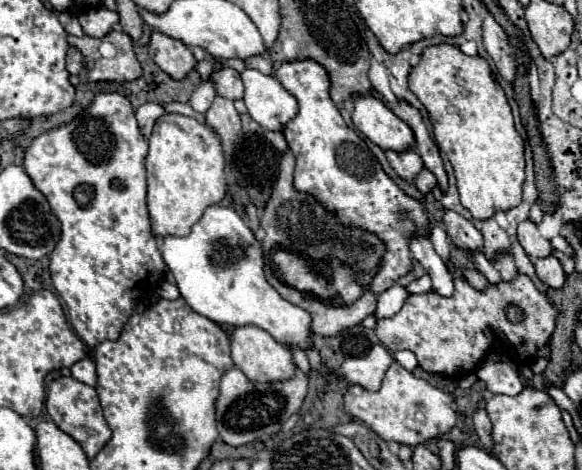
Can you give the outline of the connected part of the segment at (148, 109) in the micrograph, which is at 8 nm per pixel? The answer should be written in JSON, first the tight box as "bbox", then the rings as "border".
{"bbox":[136,103,166,137],"border":[[[146,103],[146,105],[142,105],[142,107],[136,111],[138,125],[140,125],[140,131],[142,131],[144,137],[150,137],[156,119],[162,117],[164,113],[166,113],[166,109],[164,109],[162,105],[158,105],[158,103]]]}

